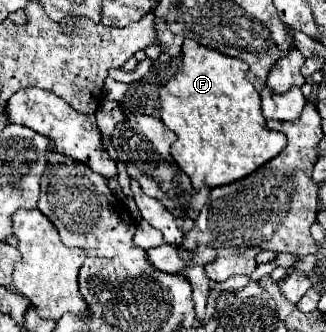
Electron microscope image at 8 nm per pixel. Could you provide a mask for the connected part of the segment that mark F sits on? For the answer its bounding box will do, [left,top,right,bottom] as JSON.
[160,39,286,191]

